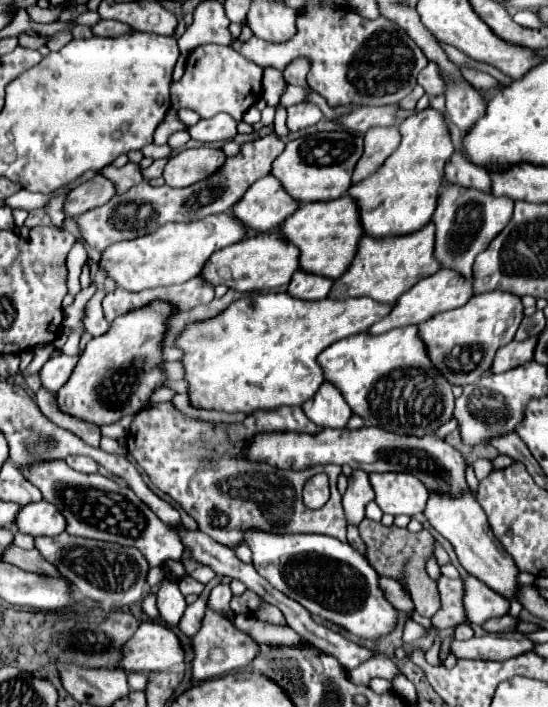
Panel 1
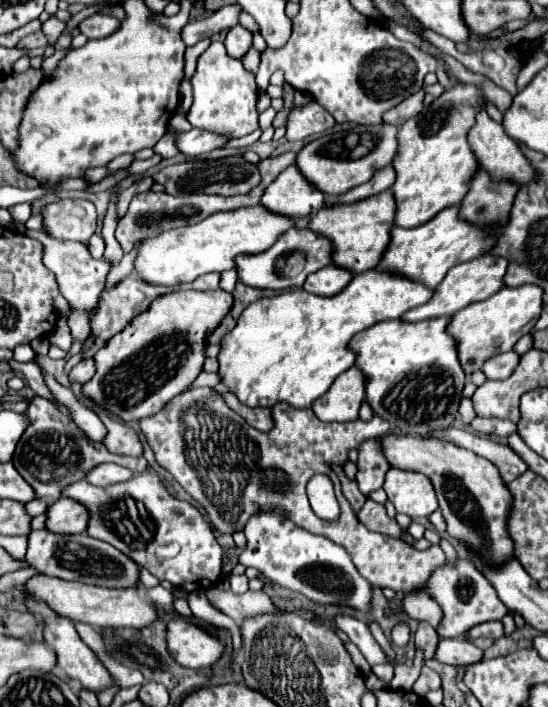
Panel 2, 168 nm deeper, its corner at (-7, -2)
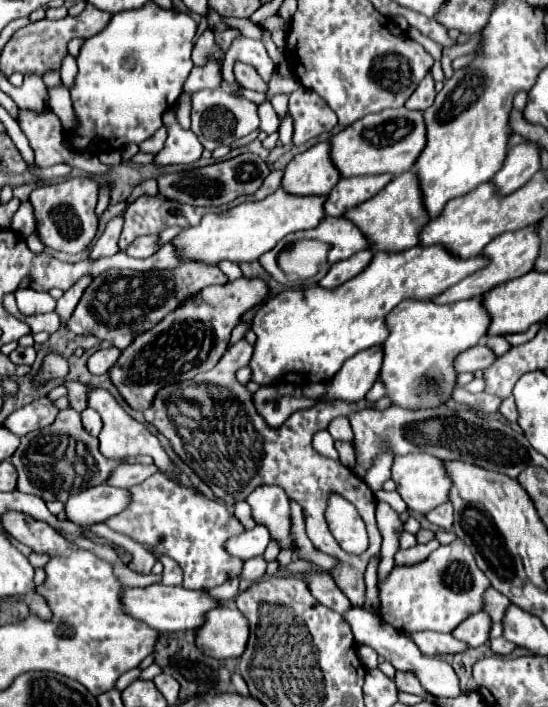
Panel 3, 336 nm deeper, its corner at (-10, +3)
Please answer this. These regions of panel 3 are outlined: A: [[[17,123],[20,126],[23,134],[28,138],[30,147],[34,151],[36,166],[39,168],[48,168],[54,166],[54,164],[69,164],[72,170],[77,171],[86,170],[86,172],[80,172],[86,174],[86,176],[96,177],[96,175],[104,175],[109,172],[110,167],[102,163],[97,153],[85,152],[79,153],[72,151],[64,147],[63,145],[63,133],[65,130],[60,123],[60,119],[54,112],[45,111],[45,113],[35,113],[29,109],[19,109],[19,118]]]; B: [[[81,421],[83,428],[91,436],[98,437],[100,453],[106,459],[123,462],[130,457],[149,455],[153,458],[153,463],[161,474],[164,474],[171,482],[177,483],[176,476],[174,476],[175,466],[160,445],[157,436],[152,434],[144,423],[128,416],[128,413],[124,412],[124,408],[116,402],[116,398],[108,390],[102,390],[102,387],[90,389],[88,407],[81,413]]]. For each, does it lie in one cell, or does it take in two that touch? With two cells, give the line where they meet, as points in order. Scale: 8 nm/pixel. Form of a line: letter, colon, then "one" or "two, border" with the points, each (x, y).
A: one
B: two, border (88, 407), (91, 407), (100, 417), (101, 426), (98, 436)

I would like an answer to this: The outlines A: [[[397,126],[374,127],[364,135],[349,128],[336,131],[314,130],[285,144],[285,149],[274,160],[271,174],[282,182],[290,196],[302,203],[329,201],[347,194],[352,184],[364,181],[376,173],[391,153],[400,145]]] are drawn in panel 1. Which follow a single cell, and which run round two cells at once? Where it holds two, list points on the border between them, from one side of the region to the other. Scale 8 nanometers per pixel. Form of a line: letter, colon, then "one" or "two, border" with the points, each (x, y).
A: two, border (364, 135), (361, 157), (352, 171), (352, 183)

